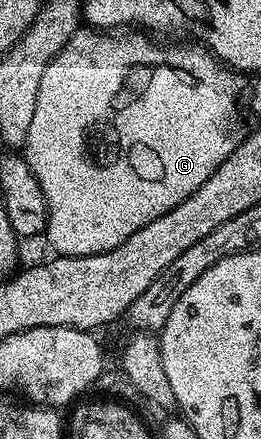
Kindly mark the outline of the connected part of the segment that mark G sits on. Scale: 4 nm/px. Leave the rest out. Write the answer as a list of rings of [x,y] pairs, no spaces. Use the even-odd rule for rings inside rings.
[[[80,29],[70,38],[68,45],[64,45],[64,49],[60,49],[60,53],[56,53],[56,57],[50,60],[48,69],[44,69],[44,77],[40,77],[40,89],[36,97],[36,109],[32,109],[32,125],[28,125],[28,133],[26,134],[26,142],[24,144],[24,158],[26,164],[32,169],[36,181],[40,181],[40,189],[44,193],[44,201],[46,202],[44,239],[47,239],[55,247],[55,252],[58,255],[99,255],[105,251],[116,249],[124,240],[132,237],[132,233],[136,233],[136,229],[148,225],[148,221],[156,221],[156,217],[160,217],[164,213],[176,209],[176,205],[180,205],[180,201],[184,201],[192,193],[196,193],[196,189],[200,189],[200,185],[204,185],[204,181],[208,181],[208,177],[212,177],[215,169],[234,151],[236,143],[235,140],[230,140],[230,134],[234,131],[234,114],[238,111],[238,94],[242,91],[242,83],[238,80],[241,79],[239,72],[219,63],[205,47],[197,42],[187,42],[190,43],[187,47],[161,47],[160,44],[153,43],[153,41],[158,42],[146,33],[107,33],[102,29]]]

